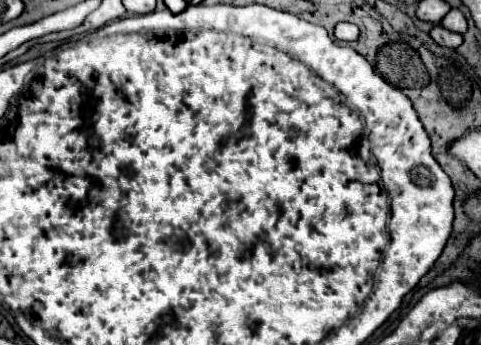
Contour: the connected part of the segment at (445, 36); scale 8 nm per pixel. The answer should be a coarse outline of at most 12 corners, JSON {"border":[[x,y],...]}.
{"border":[[434,24],[430,36],[440,46],[458,48],[462,34]]}

